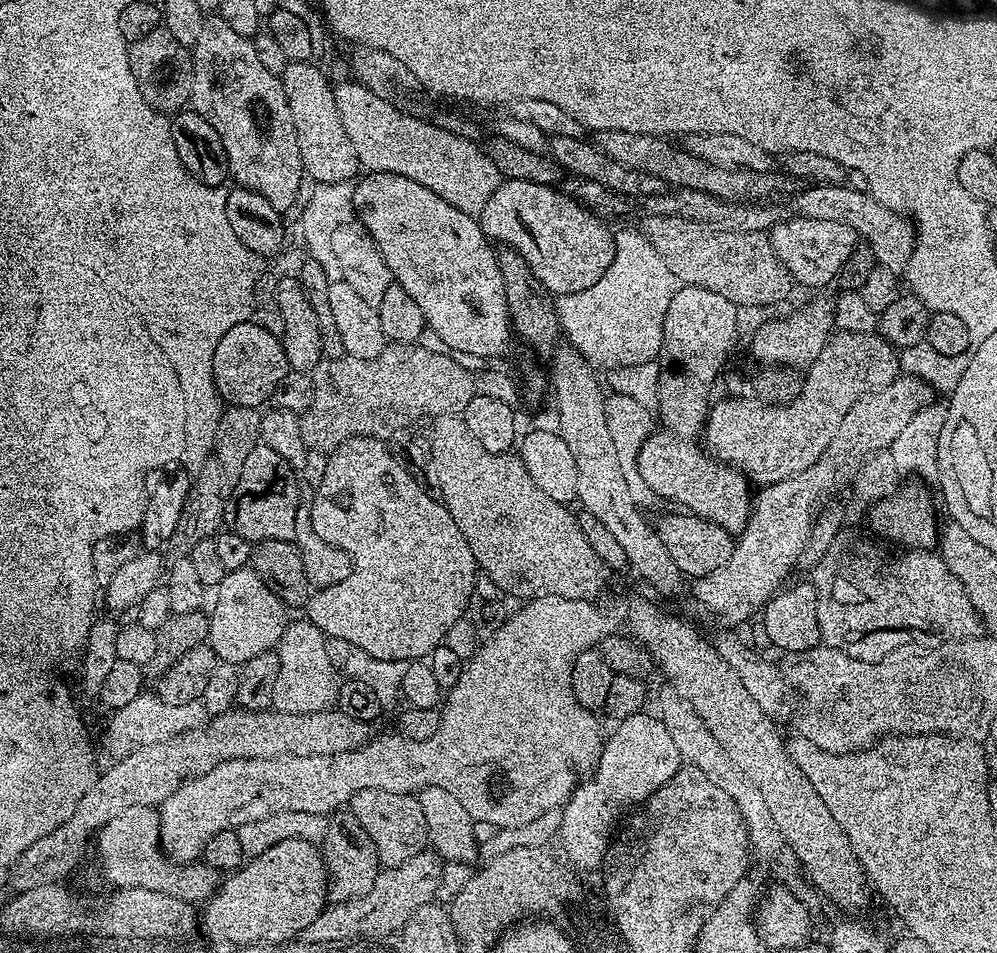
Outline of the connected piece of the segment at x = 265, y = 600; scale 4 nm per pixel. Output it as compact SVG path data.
M241 566L223 573L220 585L216 588L216 605L210 608L208 621L208 640L220 660L243 662L279 645L284 638L286 619L284 620L284 604L279 591L255 567Z

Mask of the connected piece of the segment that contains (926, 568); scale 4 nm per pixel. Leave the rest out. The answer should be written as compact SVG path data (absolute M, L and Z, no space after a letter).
M847 534L836 536L834 542L830 542L826 554L822 554L822 558L811 569L810 582L816 588L816 597L818 598L820 638L827 647L836 648L840 652L845 652L846 655L853 656L859 660L882 660L891 657L895 653L892 652L895 648L900 648L903 644L910 643L911 640L916 644L920 644L916 646L935 646L950 640L965 639L977 631L978 617L974 606L970 602L962 582L958 582L956 575L948 569L946 562L939 554L932 550L909 550L903 546L889 546L871 535L868 536L847 536Z

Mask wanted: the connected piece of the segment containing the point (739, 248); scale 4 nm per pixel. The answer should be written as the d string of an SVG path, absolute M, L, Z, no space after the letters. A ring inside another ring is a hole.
M647 216L642 223L644 237L658 250L681 285L693 284L714 290L741 309L780 304L794 289L793 278L782 258L778 258L771 235L731 232L686 216Z

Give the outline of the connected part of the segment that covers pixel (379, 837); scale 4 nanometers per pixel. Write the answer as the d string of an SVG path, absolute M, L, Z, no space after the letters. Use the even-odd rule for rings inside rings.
M363 788L352 795L350 811L366 826L366 834L374 841L374 850L378 850L384 868L393 868L414 858L414 854L425 851L429 843L426 814L422 814L420 801L412 792Z

